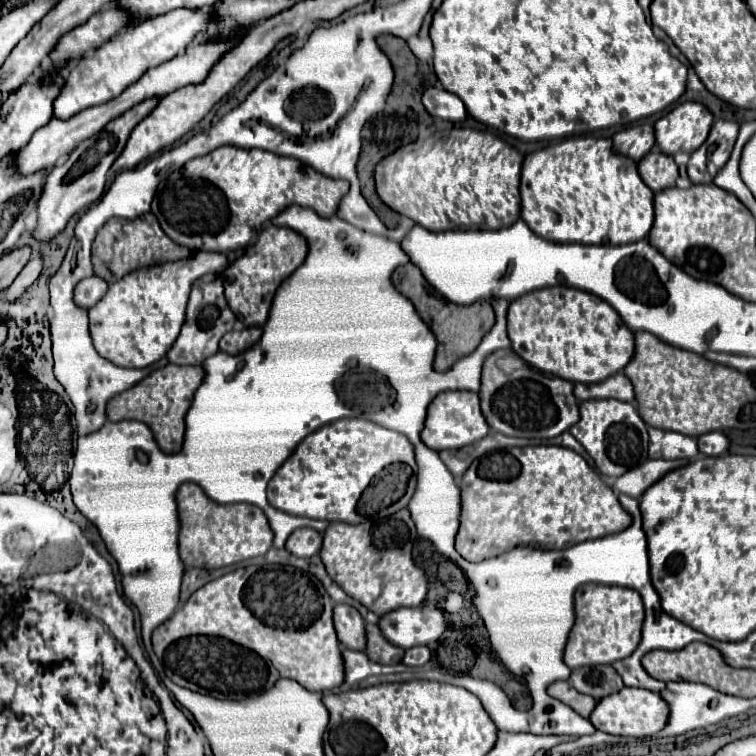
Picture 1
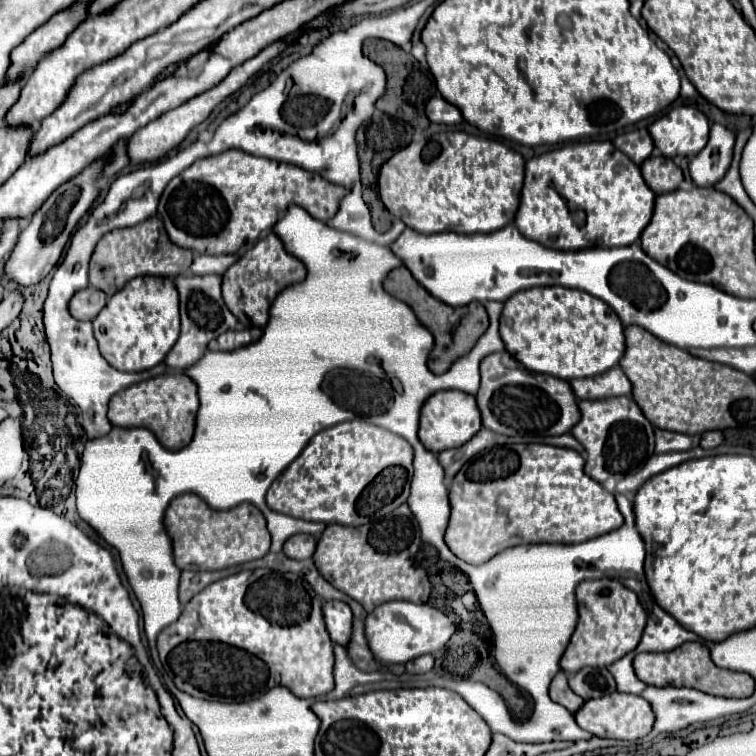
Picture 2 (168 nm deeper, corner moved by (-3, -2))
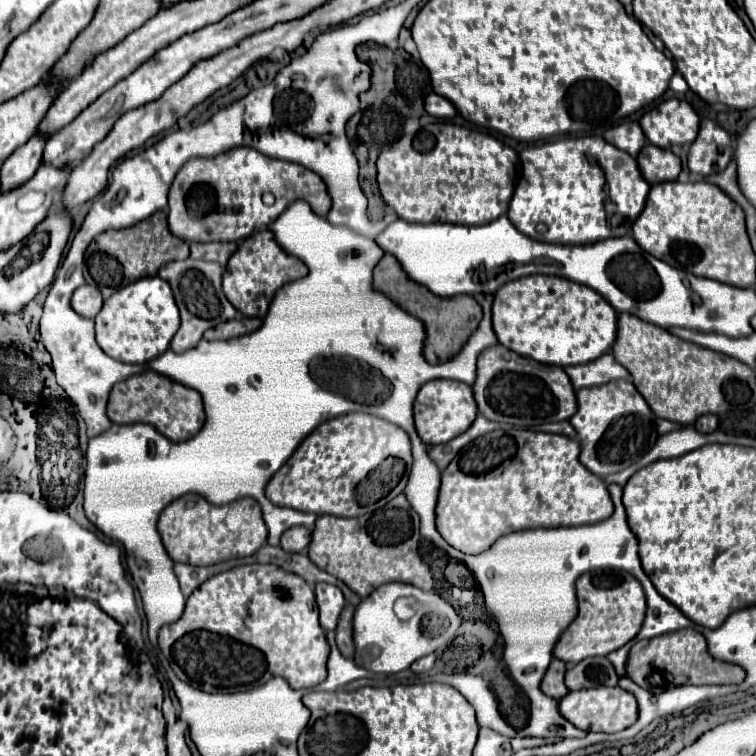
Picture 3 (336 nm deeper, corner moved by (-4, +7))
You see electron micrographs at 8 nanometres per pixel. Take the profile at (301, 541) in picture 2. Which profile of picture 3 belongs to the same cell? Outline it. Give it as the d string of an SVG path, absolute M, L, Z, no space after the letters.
M293 526L283 532L281 548L285 552L305 552L311 542L311 530L305 526Z

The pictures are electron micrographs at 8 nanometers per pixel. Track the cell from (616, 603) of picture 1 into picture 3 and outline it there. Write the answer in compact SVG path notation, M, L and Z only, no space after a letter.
M589 570L577 578L579 612L553 648L553 656L577 664L589 656L607 656L609 652L633 640L645 618L645 592L641 584L623 570Z

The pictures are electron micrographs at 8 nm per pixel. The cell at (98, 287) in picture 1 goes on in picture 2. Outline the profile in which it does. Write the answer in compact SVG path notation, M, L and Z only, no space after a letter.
M86 287L74 293L74 297L70 299L70 313L80 321L92 321L102 311L106 301L108 301L106 293L94 287Z

